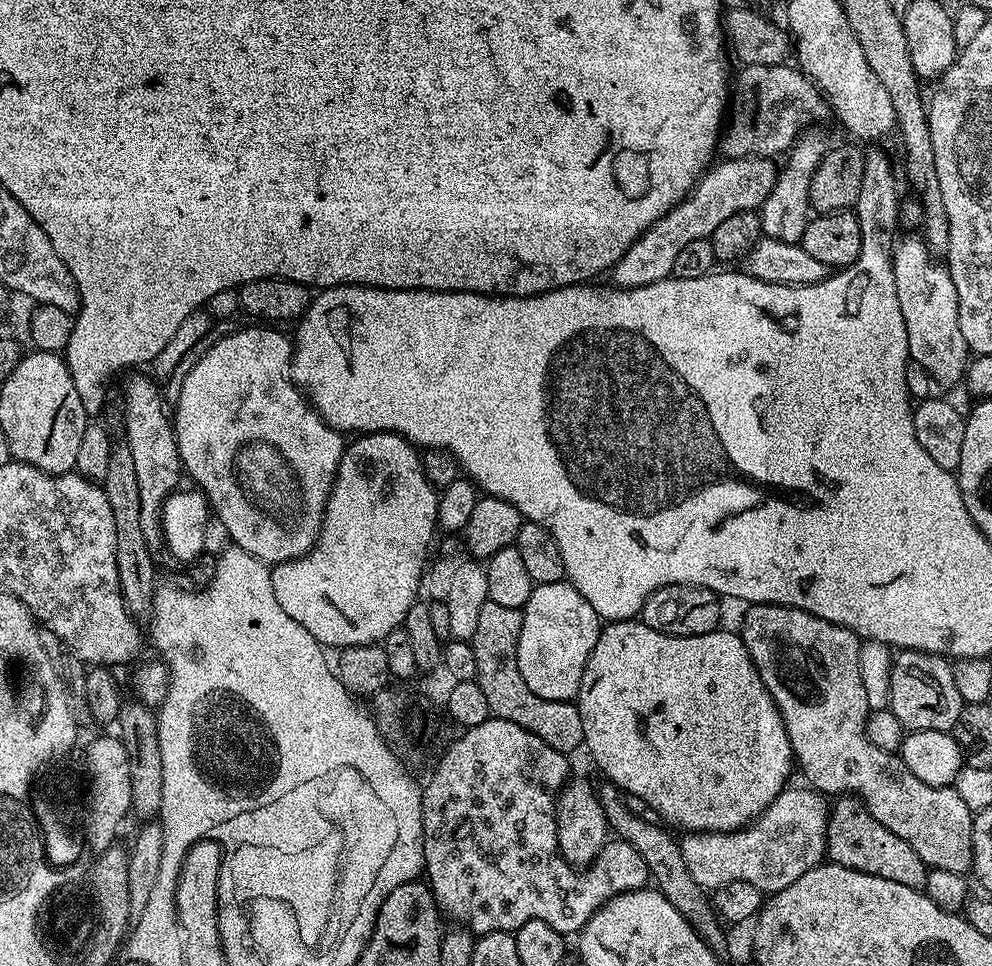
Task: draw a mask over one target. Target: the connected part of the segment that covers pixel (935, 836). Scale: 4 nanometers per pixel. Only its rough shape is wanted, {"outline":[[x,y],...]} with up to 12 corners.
{"outline":[[747,609],[738,635],[798,772],[929,869],[972,872],[974,813],[866,738],[861,637]]}

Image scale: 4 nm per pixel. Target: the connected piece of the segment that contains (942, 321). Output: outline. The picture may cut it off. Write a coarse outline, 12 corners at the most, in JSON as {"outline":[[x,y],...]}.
{"outline":[[919,235],[892,254],[911,363],[937,385],[970,353],[954,278]]}

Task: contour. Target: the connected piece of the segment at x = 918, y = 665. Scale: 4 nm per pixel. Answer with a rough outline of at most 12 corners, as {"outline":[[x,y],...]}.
{"outline":[[903,649],[889,708],[905,731],[951,731],[966,705],[951,663]]}

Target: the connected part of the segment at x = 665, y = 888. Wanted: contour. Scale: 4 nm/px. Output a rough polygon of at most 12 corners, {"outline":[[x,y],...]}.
{"outline":[[615,784],[598,788],[609,829],[634,846],[658,891],[711,948],[724,944],[709,893],[679,843],[630,814]]}

